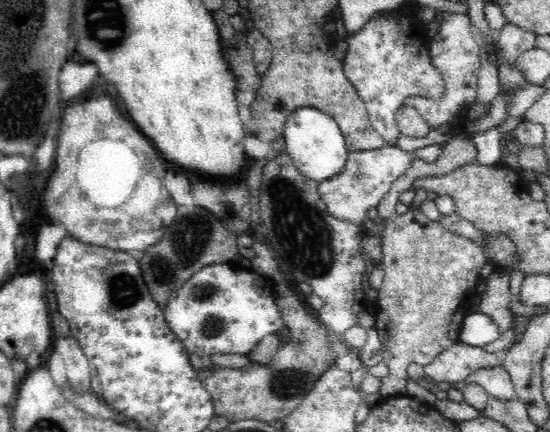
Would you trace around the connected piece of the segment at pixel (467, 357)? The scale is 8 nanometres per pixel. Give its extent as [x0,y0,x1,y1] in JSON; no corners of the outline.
[425,340,507,384]

